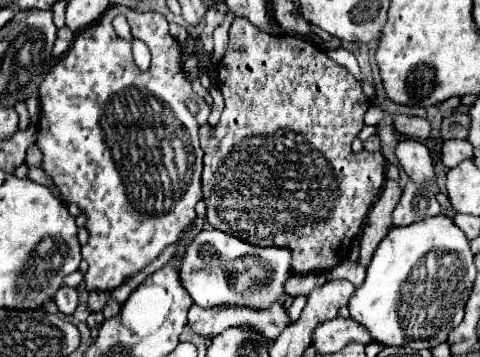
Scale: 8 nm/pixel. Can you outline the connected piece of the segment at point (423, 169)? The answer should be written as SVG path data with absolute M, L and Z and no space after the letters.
M401 139L395 147L395 155L413 183L417 185L437 183L433 159L429 155L429 149L421 141Z

